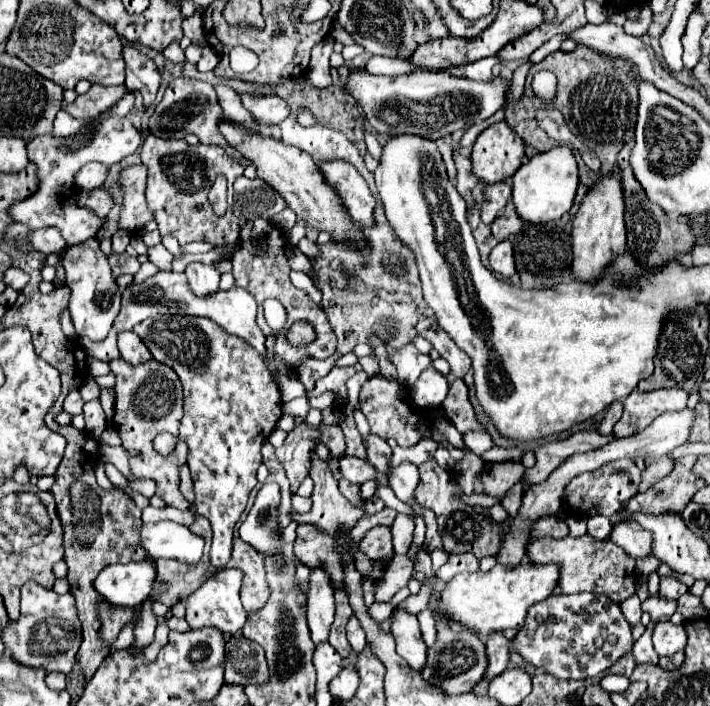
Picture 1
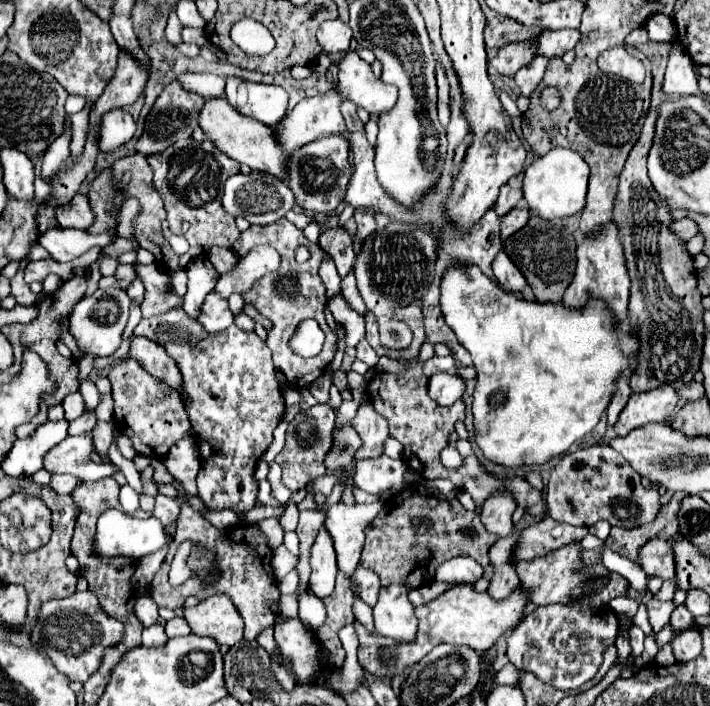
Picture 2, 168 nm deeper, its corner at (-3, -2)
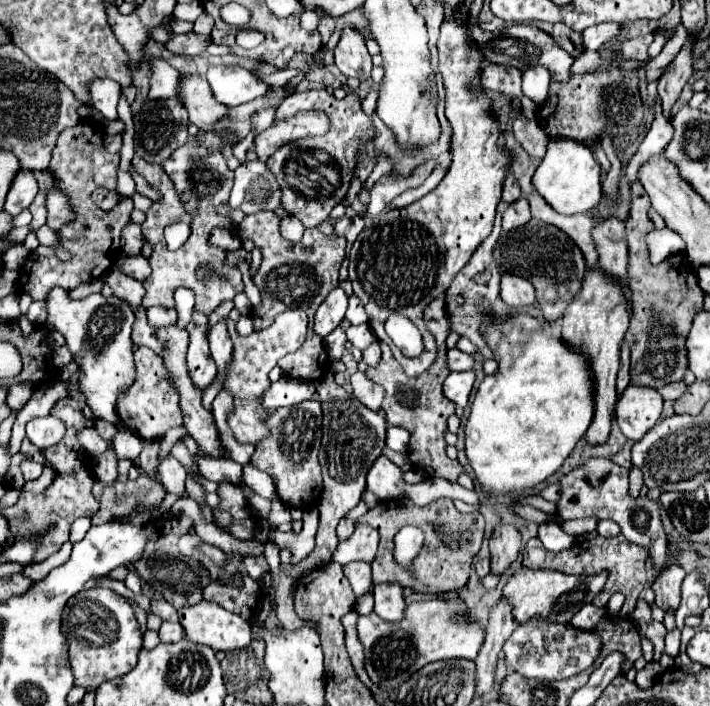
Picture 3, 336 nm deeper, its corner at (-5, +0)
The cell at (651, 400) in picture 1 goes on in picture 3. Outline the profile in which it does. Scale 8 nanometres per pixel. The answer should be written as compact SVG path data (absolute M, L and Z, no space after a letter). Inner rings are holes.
M628 385L616 405L616 421L622 433L632 441L640 441L660 419L662 403L656 389Z

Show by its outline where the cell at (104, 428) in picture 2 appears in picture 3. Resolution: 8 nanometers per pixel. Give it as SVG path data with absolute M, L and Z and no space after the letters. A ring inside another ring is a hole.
M108 445L108 449L92 459L92 467L94 467L94 475L100 483L104 485L114 485L116 477L118 477L118 469L116 469L116 461L118 457L114 455L114 449Z

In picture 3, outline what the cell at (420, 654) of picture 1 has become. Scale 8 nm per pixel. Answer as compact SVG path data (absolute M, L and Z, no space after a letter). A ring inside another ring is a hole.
M380 583L380 585L376 585L374 587L374 599L376 599L374 611L382 619L390 619L390 621L402 619L406 603L404 603L400 583Z

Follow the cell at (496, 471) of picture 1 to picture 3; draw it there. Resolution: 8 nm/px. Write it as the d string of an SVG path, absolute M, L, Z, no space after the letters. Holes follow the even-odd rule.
M498 525L490 539L492 553L492 573L504 575L516 561L520 551L520 533L512 525Z

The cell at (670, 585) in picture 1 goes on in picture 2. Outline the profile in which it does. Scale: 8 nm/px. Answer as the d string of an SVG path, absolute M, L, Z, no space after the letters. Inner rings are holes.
M650 599L646 603L648 607L648 617L650 617L650 625L652 629L658 633L668 621L670 621L670 613L674 611L674 601L658 601L658 599Z

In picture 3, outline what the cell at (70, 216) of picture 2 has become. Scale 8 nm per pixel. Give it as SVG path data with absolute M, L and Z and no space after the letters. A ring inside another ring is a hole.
M50 189L46 193L46 211L48 211L48 219L46 219L46 225L50 229L58 229L62 227L66 221L72 219L72 211L70 211L70 205L68 205L68 199L56 191L56 189Z

